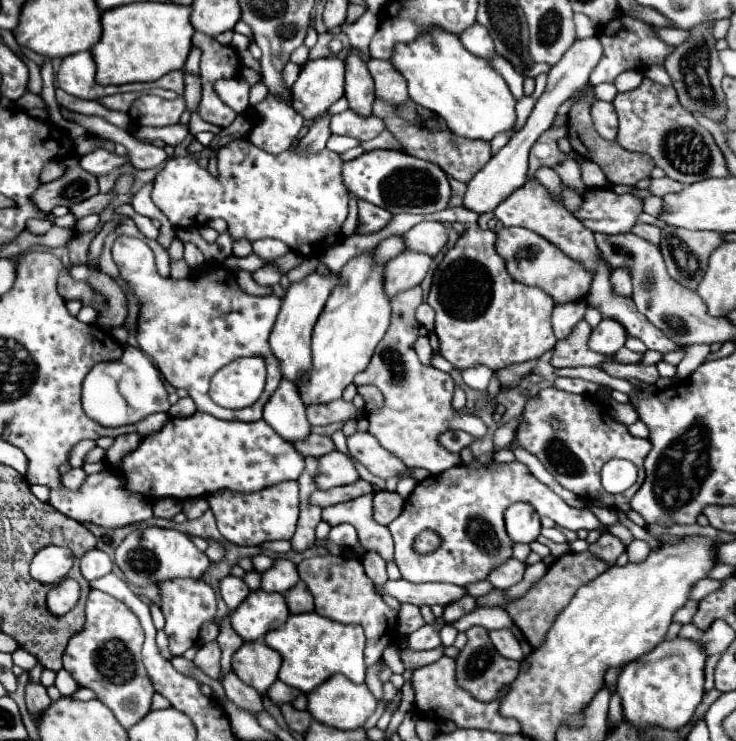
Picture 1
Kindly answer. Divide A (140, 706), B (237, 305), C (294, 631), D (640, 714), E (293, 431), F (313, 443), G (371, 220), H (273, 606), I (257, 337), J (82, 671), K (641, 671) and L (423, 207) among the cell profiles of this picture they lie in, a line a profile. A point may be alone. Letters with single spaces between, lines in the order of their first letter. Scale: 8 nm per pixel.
A J
B I
C
D K
E
F
G
H
L

